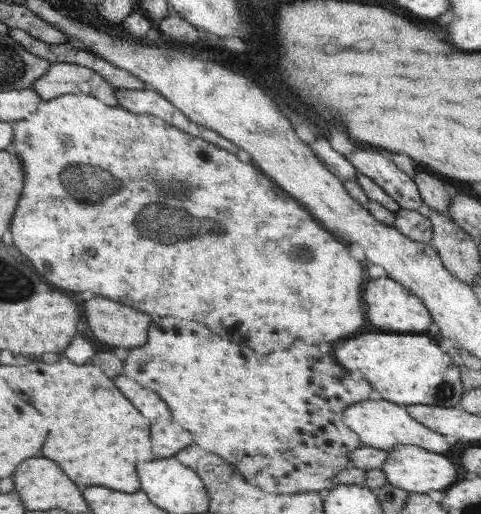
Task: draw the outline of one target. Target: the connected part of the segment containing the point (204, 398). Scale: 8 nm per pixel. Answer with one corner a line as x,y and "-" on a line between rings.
158,317
156,323
152,323
148,331
149,337
147,342
140,347
128,349
128,356
124,359
122,376
136,381
136,383
144,383
144,387
152,387
152,391
156,391
158,395
164,395
164,399
168,399
168,407
172,407
172,411
176,411
176,421
182,427
188,427
188,431
192,431
192,435
196,435
196,445
200,445
206,451
216,451
216,455
222,456
224,460
235,468
246,479
248,483
255,484
264,492
277,495
293,495
308,494
308,492
320,492
321,489
328,489
334,483
334,478
342,471
350,466
350,455
352,451
358,450
363,446
362,440
356,432
352,432
351,427
345,423
344,413
347,407
370,399
370,394
374,391
372,383
366,379
357,379
356,376
344,369
338,361
334,361
328,353
322,353
318,349
318,345
310,345
306,341
300,343
289,343
289,347
281,349
278,353
274,353
270,359
266,357
258,357
252,349
236,345
236,343
228,343
229,340
220,339
215,332
208,331
206,327
200,329
196,323
196,331
192,331
188,327
188,321
182,321
171,317

